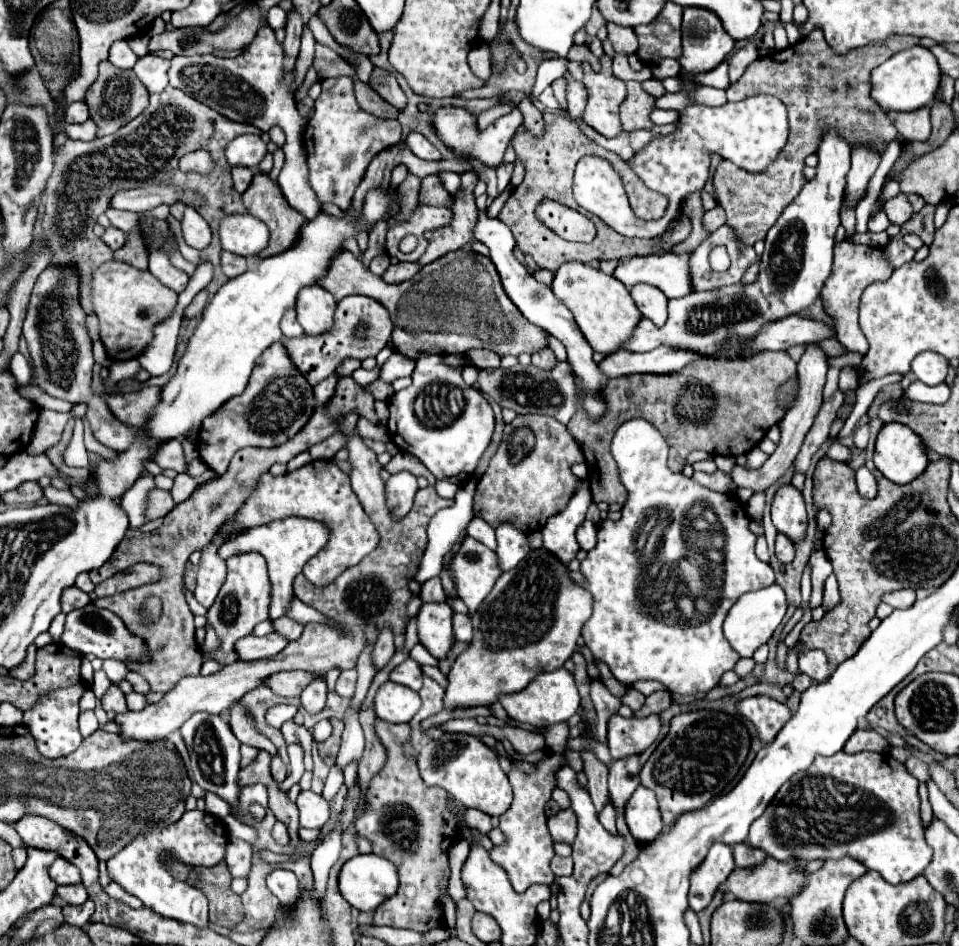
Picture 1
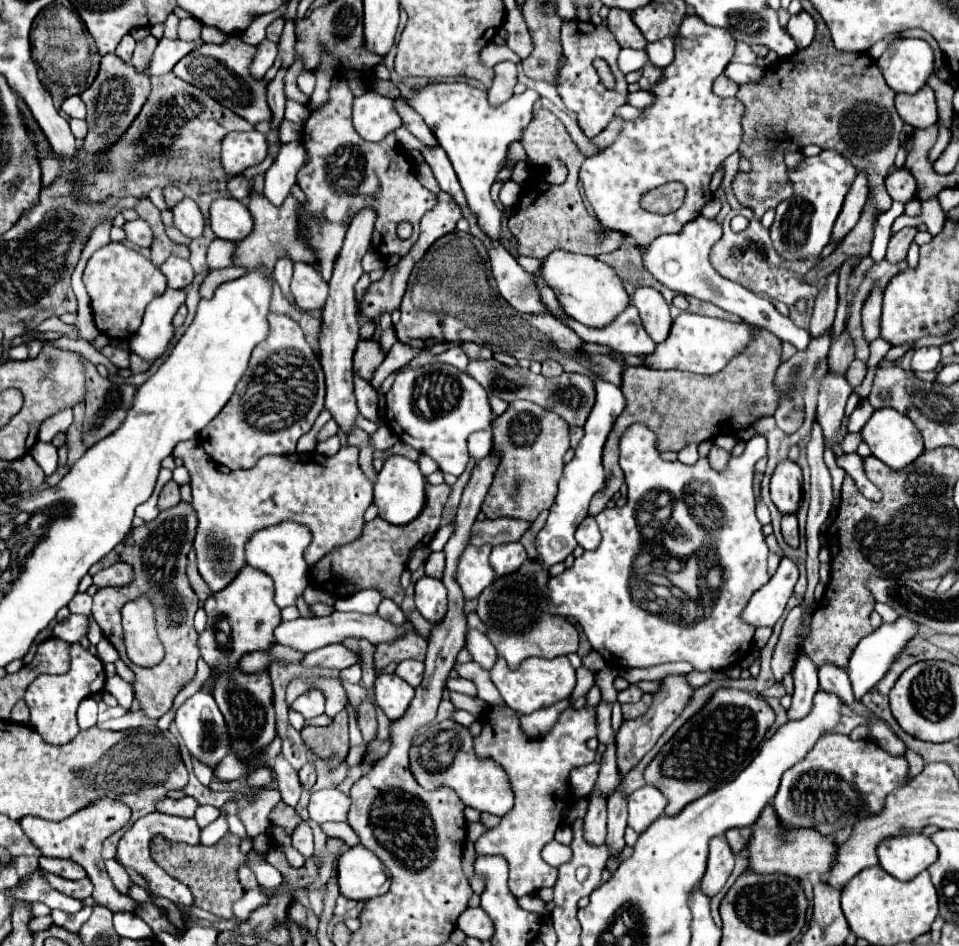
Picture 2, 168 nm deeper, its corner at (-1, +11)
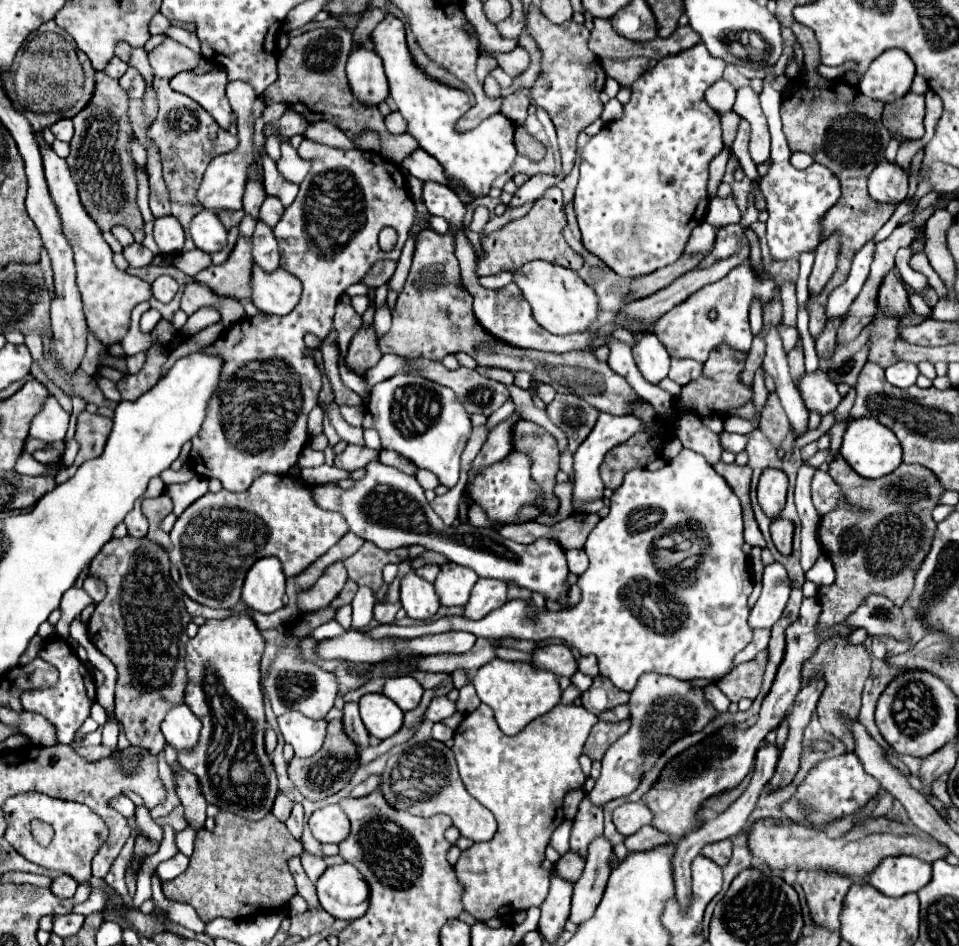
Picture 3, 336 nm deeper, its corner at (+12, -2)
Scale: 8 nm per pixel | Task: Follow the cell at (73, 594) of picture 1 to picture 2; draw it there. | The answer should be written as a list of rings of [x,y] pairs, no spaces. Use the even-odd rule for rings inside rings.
[[[77,593],[71,603],[67,605],[71,609],[71,613],[77,613],[77,615],[91,615],[91,597],[87,593]]]

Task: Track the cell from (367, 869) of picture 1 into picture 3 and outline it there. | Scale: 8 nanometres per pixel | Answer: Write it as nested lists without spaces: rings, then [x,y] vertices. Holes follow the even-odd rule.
[[[352,864],[326,868],[316,884],[316,890],[322,908],[334,918],[354,920],[368,910],[370,888]]]

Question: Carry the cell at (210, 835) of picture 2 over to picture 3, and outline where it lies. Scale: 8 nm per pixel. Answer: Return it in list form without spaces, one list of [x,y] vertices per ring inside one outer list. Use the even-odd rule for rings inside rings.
[[[178,852],[178,854],[172,856],[170,860],[162,862],[162,864],[156,868],[156,872],[158,872],[160,880],[164,882],[164,880],[168,880],[168,878],[174,878],[174,876],[182,874],[186,868],[188,868],[188,856],[184,856],[184,854]]]

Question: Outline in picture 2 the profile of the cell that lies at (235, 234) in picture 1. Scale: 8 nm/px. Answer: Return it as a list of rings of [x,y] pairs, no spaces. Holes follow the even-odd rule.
[[[227,197],[211,203],[209,225],[219,239],[237,243],[253,231],[253,217],[241,201]]]

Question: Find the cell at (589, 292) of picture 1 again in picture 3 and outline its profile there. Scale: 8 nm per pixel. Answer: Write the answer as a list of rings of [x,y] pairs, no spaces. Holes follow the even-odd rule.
[[[534,260],[524,264],[524,268],[516,272],[514,282],[520,286],[524,298],[530,302],[536,322],[552,334],[584,332],[598,318],[598,296],[588,284],[584,284],[584,280],[580,280],[580,276],[574,270],[556,266],[546,260]]]

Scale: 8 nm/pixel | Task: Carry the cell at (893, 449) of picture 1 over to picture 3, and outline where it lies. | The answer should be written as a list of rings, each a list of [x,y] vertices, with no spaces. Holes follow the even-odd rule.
[[[874,418],[850,420],[848,430],[844,434],[840,454],[864,478],[882,478],[882,476],[894,472],[902,464],[902,448],[900,448],[896,434],[890,428],[876,422]]]

